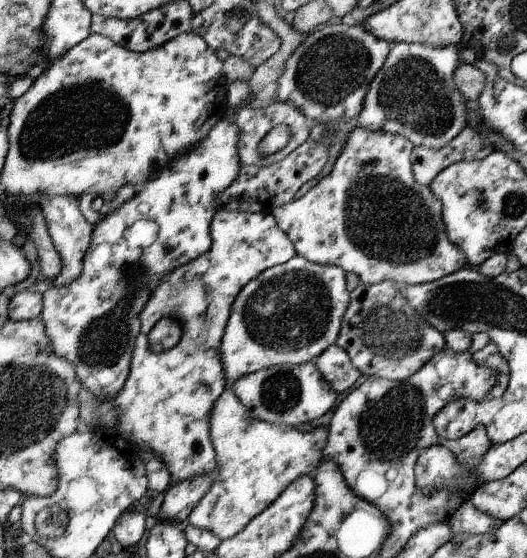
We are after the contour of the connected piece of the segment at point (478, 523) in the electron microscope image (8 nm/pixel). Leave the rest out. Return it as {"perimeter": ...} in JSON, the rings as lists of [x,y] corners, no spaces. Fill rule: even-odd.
{"perimeter":[[[466,499],[455,512],[449,525],[453,536],[460,533],[481,535],[499,527],[502,522],[504,521],[497,521],[489,514],[480,512],[480,509],[476,508],[470,499]]]}

